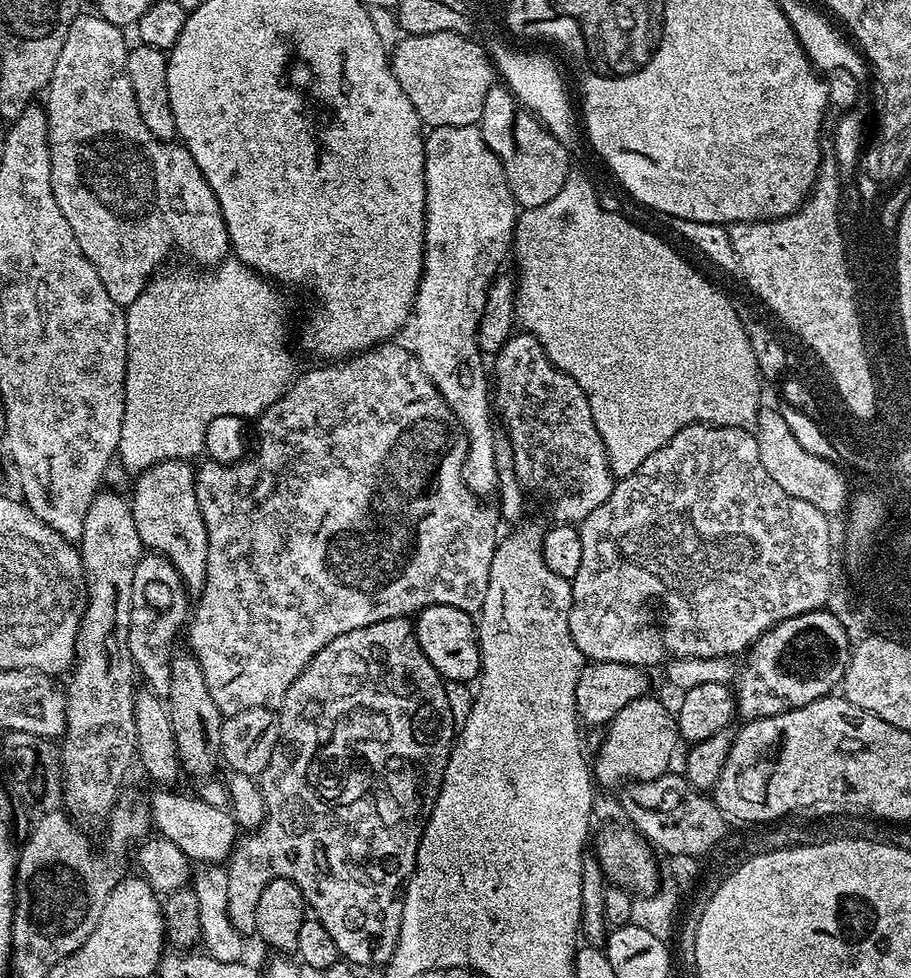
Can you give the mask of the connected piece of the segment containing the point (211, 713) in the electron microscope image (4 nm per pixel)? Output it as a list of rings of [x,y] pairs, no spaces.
[[[177,651],[172,657],[172,681],[166,704],[170,709],[181,769],[187,775],[189,772],[192,776],[208,776],[222,760],[222,713],[214,698],[210,698],[210,690],[206,690],[202,666],[198,666],[191,651],[183,651]]]

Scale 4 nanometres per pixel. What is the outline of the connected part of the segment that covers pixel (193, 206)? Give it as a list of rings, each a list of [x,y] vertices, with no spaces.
[[[82,12],[76,16],[74,22],[67,28],[66,42],[62,42],[62,54],[58,54],[58,62],[54,62],[54,74],[50,78],[46,89],[48,104],[48,149],[52,163],[52,189],[54,202],[58,202],[58,210],[62,210],[62,218],[70,222],[70,230],[74,230],[74,238],[78,246],[82,246],[82,254],[90,258],[94,270],[98,270],[98,278],[102,278],[102,286],[106,286],[106,294],[114,298],[122,306],[127,306],[142,294],[142,290],[152,279],[156,268],[168,256],[172,247],[181,248],[192,260],[212,260],[220,262],[229,255],[228,227],[224,221],[224,212],[220,208],[214,190],[210,190],[210,182],[198,170],[198,162],[188,152],[188,149],[179,142],[160,140],[150,130],[146,130],[146,122],[142,122],[142,114],[138,114],[138,102],[134,102],[134,90],[130,90],[130,78],[126,74],[126,58],[130,47],[129,41],[124,41],[125,29],[106,22],[100,15]]]

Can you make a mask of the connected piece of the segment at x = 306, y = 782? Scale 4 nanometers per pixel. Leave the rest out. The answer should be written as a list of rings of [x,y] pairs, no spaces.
[[[406,616],[386,618],[386,622],[374,622],[374,626],[350,630],[350,634],[334,638],[334,642],[330,642],[304,667],[303,674],[292,683],[278,709],[278,735],[272,746],[270,762],[266,762],[258,777],[264,799],[263,811],[266,813],[263,824],[252,834],[252,844],[248,844],[248,860],[244,860],[244,852],[233,851],[226,868],[229,878],[228,916],[239,932],[252,934],[256,931],[256,892],[248,892],[248,888],[240,884],[240,876],[244,876],[244,872],[252,872],[252,864],[256,864],[256,852],[264,856],[264,864],[260,864],[260,868],[272,868],[272,872],[292,872],[292,881],[306,894],[309,909],[316,904],[404,904],[404,889],[412,869],[416,867],[418,842],[434,810],[434,802],[440,793],[442,778],[458,735],[458,718],[456,722],[452,714],[452,700],[444,687],[444,677],[434,670],[434,666],[430,666],[430,658],[426,658],[422,646],[416,641],[415,623]]]

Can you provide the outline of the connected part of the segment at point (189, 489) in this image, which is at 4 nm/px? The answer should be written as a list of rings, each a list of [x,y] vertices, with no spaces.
[[[163,460],[135,477],[136,485],[130,491],[130,503],[134,514],[134,526],[138,526],[138,538],[142,538],[145,549],[153,553],[159,553],[171,562],[181,576],[184,587],[189,593],[198,594],[204,588],[206,582],[206,554],[208,553],[208,535],[206,534],[206,522],[202,522],[202,510],[198,510],[198,494],[196,493],[196,468],[187,460]]]

